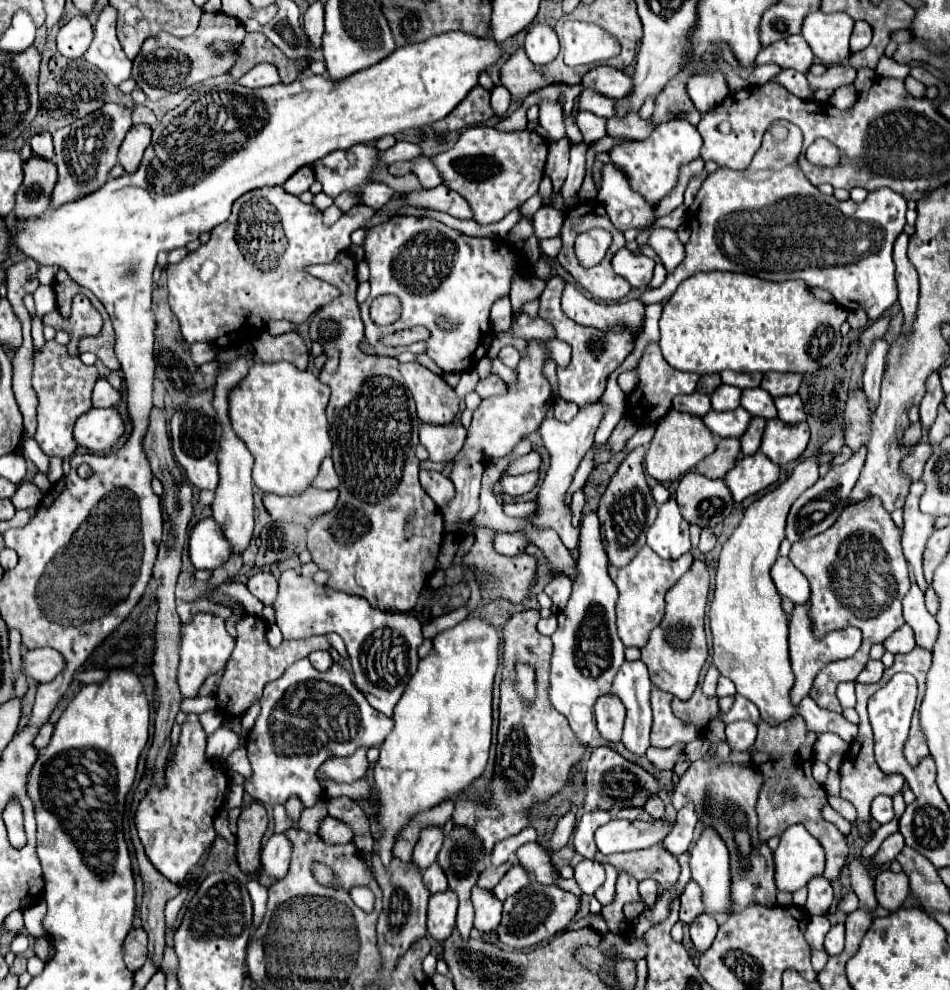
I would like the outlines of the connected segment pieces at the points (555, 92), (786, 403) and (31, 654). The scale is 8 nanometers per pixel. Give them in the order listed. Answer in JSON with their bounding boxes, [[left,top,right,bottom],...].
[[538,83,582,113],[774,395,806,423],[22,649,64,683]]

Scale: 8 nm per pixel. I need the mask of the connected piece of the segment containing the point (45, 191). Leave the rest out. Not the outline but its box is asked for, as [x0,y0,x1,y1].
[14,157,56,217]

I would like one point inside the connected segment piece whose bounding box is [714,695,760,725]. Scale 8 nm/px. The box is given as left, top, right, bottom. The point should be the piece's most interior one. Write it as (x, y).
(741, 709)

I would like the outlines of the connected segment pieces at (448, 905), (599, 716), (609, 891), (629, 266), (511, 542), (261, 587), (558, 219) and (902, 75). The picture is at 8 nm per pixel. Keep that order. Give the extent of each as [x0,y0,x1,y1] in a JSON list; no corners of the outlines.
[[428,889,458,941],[596,695,626,743],[594,865,618,906],[612,247,654,287],[494,533,528,555],[248,571,276,605],[534,205,564,239],[875,55,910,80]]

